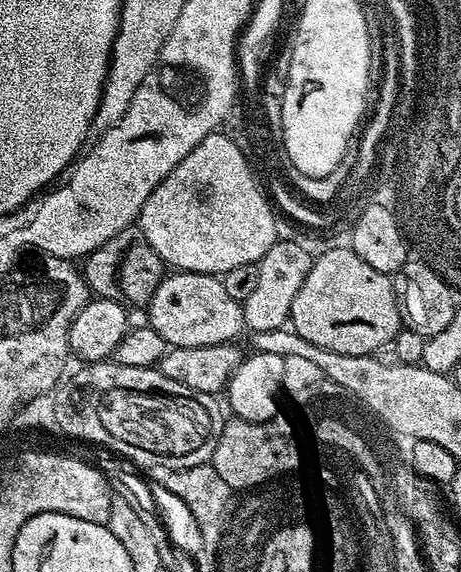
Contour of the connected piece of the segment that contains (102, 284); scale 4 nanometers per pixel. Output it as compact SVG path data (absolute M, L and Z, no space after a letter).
M138 226L121 230L109 242L105 242L96 252L82 261L81 271L87 287L96 297L115 300L118 304L132 306L150 304L157 286L165 275L163 259L149 246L149 238Z

